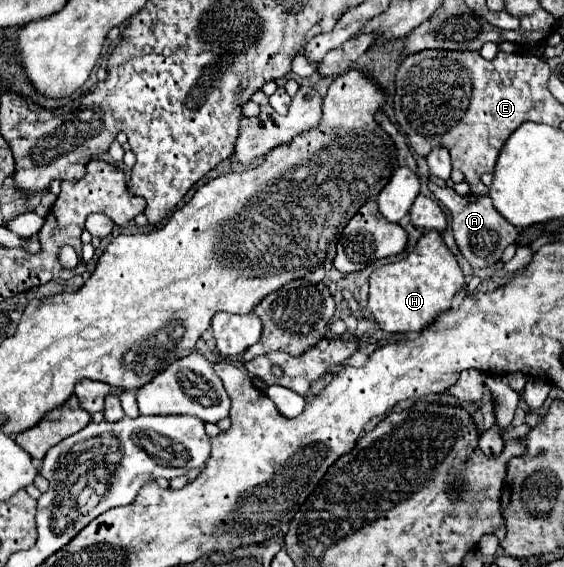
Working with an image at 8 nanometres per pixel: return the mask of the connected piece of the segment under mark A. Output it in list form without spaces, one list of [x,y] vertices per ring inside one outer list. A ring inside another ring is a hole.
[[[429,182],[429,190],[451,212],[451,218],[453,218],[453,234],[455,234],[457,246],[459,246],[461,254],[469,260],[469,264],[473,268],[489,268],[489,266],[495,266],[495,262],[501,260],[503,250],[509,244],[515,242],[517,228],[513,224],[509,224],[497,212],[497,208],[493,206],[491,198],[489,196],[475,196],[475,194],[461,196],[453,188],[435,186],[431,182]]]

